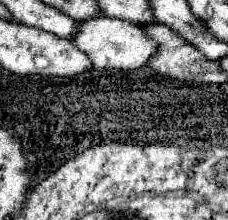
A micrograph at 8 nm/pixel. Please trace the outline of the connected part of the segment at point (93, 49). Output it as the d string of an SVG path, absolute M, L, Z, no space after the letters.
M112 17L82 21L82 27L78 35L72 39L72 43L92 59L94 69L124 69L124 71L140 69L148 63L150 55L156 53L156 41L148 39L148 35L140 31L140 27Z

